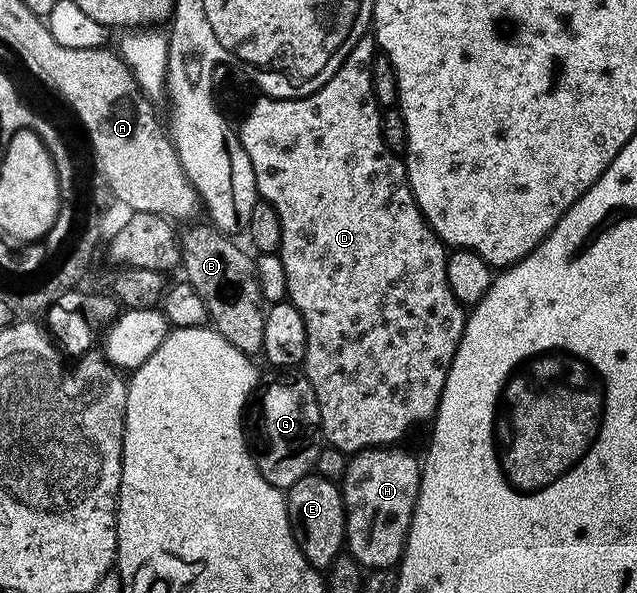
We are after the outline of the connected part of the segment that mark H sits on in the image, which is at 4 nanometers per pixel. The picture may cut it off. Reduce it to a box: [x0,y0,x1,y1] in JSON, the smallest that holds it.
[341,445,421,571]

